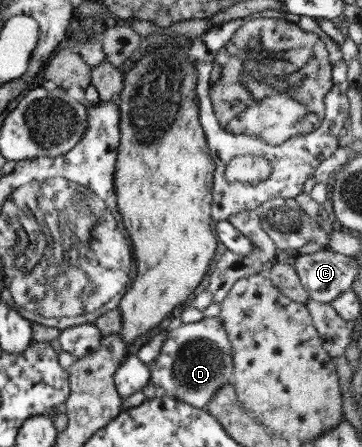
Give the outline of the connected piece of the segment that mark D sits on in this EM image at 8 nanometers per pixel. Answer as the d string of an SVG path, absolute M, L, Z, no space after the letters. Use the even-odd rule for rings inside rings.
M218 316L203 317L194 323L174 323L167 329L158 355L147 366L149 381L162 394L196 409L206 410L208 402L222 385L234 383L230 344L225 339L224 324Z

